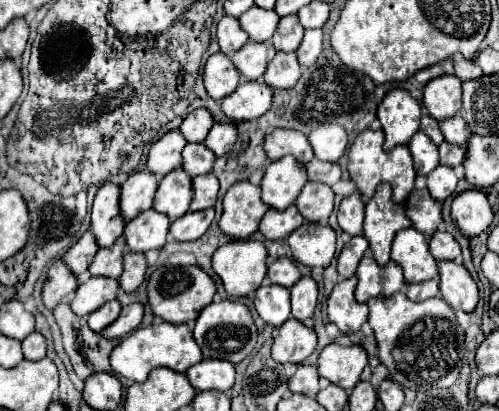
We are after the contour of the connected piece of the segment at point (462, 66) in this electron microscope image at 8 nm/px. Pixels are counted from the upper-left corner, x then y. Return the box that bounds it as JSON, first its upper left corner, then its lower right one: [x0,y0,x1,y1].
[452,54,482,82]

